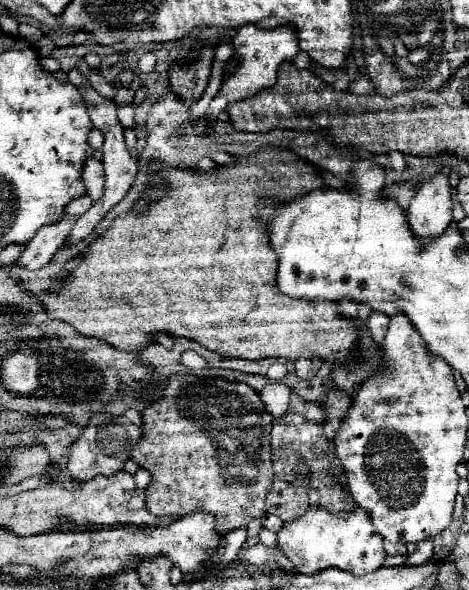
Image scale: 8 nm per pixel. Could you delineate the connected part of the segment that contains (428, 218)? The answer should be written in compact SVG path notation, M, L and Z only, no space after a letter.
M438 173L428 179L414 195L406 217L412 233L426 245L428 239L440 237L452 221L452 201L450 201L448 175Z

